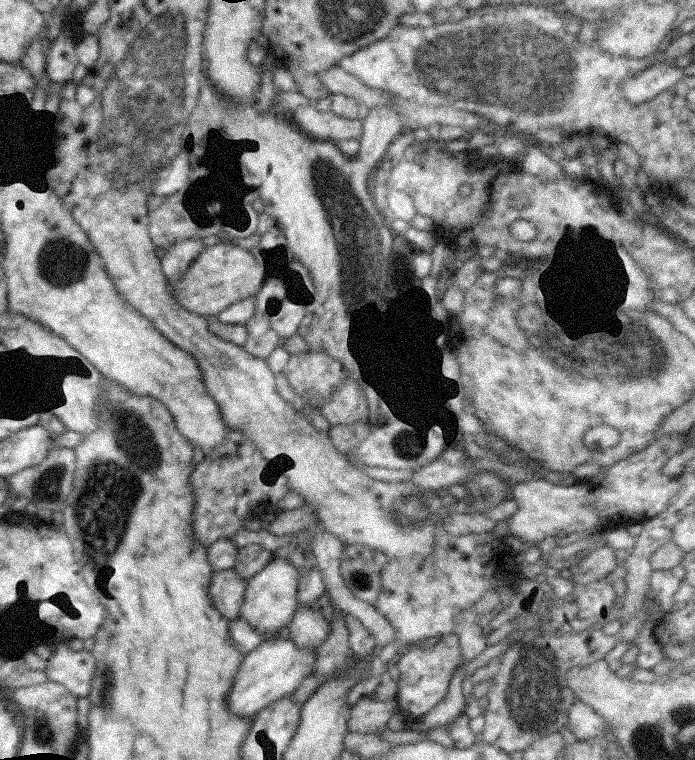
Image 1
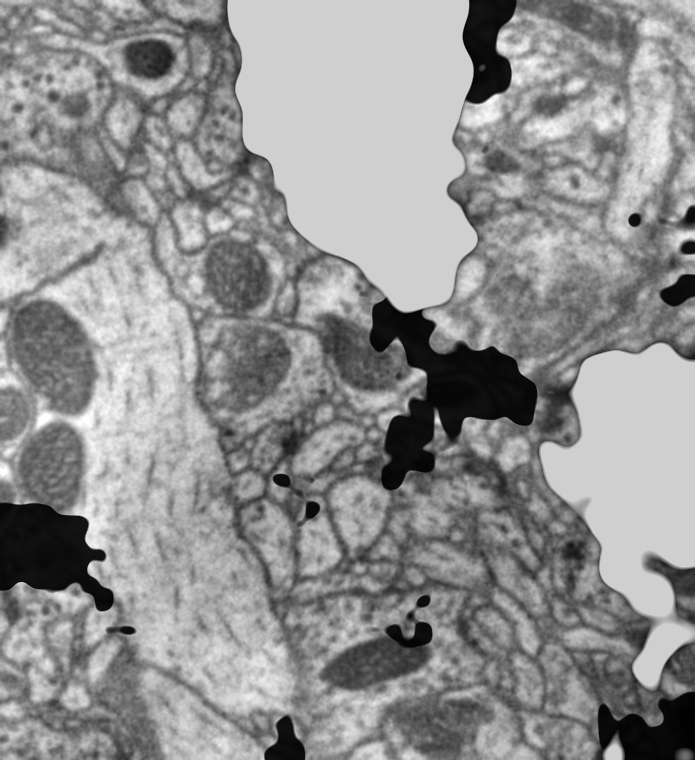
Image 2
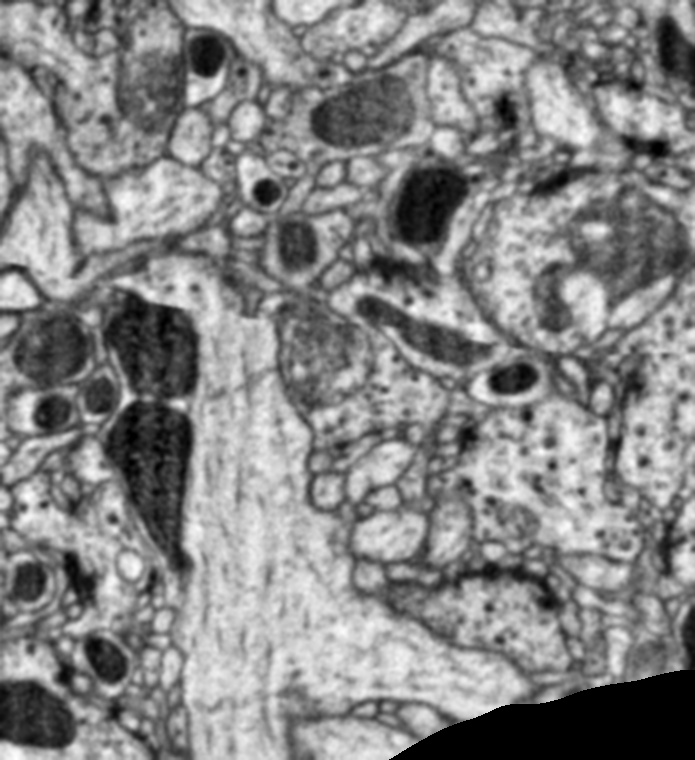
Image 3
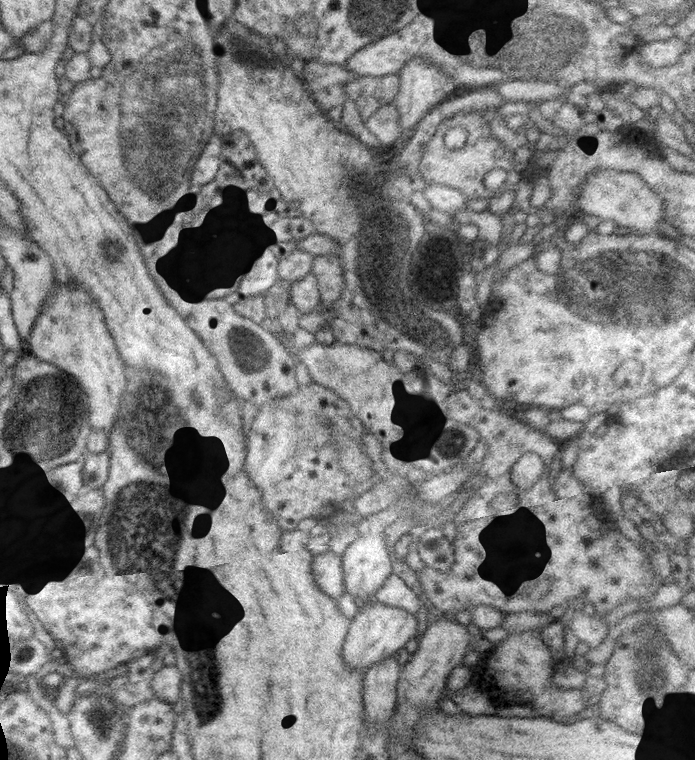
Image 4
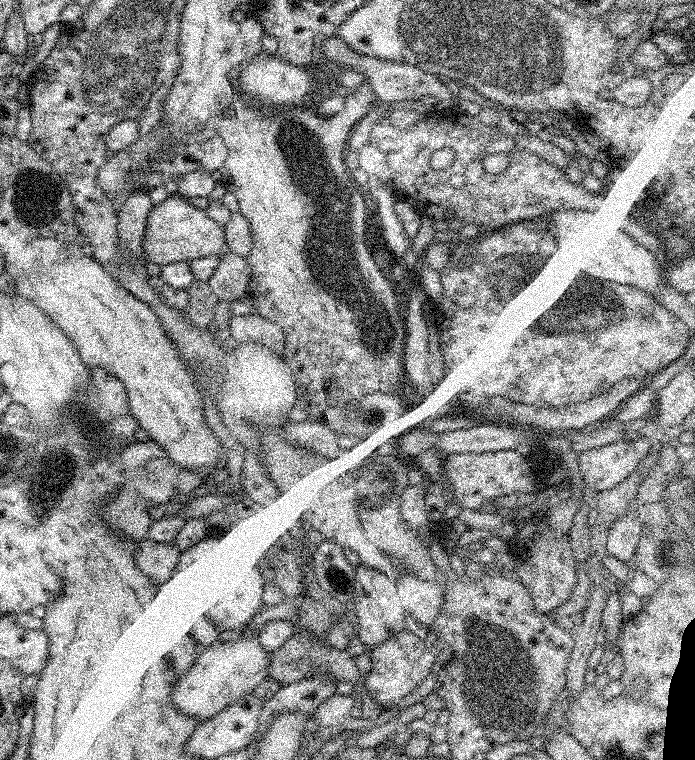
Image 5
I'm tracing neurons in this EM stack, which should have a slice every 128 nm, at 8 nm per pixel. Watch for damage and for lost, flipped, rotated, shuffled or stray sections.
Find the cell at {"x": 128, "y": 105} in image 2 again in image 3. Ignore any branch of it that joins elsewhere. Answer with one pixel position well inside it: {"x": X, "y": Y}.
{"x": 190, "y": 141}

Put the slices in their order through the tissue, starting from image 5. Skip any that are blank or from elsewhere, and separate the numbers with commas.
5, 1, 4, 3, 2

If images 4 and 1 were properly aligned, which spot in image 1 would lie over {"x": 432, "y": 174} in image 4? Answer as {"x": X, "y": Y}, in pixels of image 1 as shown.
{"x": 398, "y": 188}

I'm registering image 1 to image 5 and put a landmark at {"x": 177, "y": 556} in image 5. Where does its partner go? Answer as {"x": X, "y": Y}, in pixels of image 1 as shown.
{"x": 231, "y": 594}

